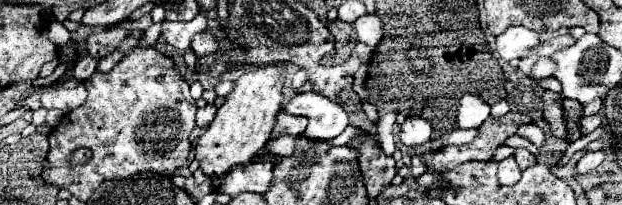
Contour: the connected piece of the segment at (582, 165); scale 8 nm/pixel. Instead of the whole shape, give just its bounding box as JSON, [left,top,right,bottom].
[577,151,605,175]

